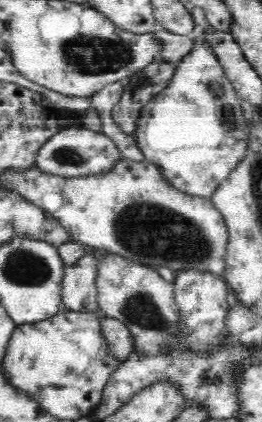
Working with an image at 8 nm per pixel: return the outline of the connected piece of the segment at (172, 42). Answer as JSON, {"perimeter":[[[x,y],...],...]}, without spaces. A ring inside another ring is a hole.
{"perimeter":[[[156,23],[153,31],[154,35],[160,37],[160,40],[166,44],[160,61],[166,62],[170,64],[172,68],[177,69],[178,64],[182,62],[182,59],[187,57],[192,52],[192,49],[194,49],[194,42],[198,29],[195,30],[196,31],[190,33],[194,34],[192,36],[176,35],[176,33],[164,29],[160,24]]]}

